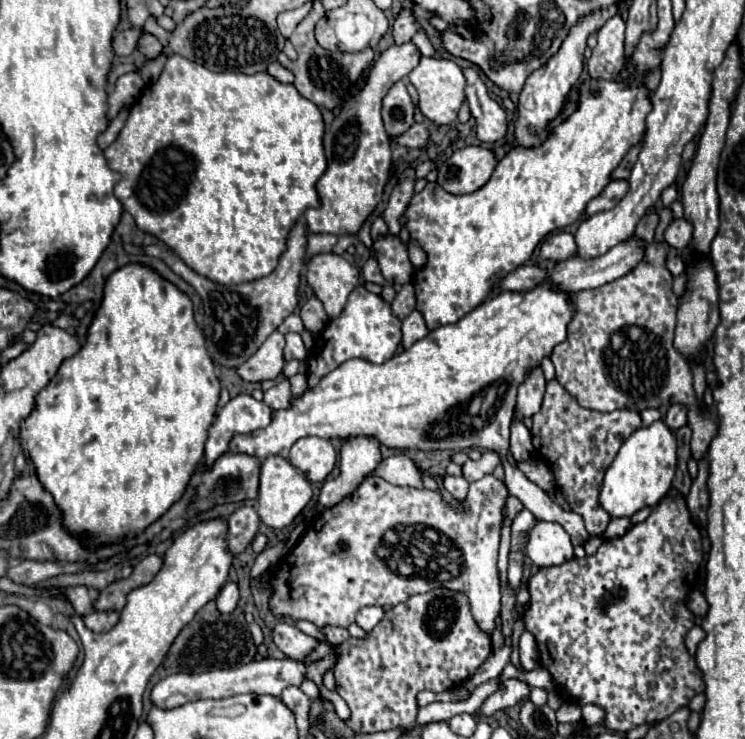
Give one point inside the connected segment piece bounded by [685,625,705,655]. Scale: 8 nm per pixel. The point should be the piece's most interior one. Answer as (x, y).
(696, 634)

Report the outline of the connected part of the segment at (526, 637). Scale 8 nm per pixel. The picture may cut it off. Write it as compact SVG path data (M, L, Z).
M523 631L521 635L521 665L525 669L535 669L539 665L539 653L537 653L537 645L535 645L535 637L527 631Z

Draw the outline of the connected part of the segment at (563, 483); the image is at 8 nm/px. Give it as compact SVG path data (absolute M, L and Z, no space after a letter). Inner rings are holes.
M557 379L547 383L541 411L533 415L533 429L531 429L533 447L537 455L549 459L549 467L557 479L557 489L567 497L571 509L583 517L585 529L591 535L603 535L611 521L607 511L599 507L599 489L603 483L603 475L613 463L623 441L639 427L641 427L641 417L637 411L621 409L611 413L599 413L599 411L583 409L557 383ZM555 439L561 439L565 447L563 451L557 451L557 447L553 445Z

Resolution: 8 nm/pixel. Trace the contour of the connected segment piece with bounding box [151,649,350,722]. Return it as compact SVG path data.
M331 649L329 655L325 655L323 659L315 659L315 661L295 661L295 659L261 659L261 661L253 661L241 667L231 667L231 669L215 669L215 671L207 671L207 673L195 673L195 675L169 675L163 681L159 681L153 691L151 691L151 701L157 707L163 709L173 709L179 705L185 705L189 701L197 701L197 699L223 699L223 697L231 697L237 693L269 693L269 695L281 695L281 691L289 685L301 685L305 679L311 679L321 695L325 699L331 701L334 705L335 712L342 721L346 722L350 717L350 709L346 702L336 692L325 689L323 685L323 675L327 671L331 671L337 663L337 649Z

